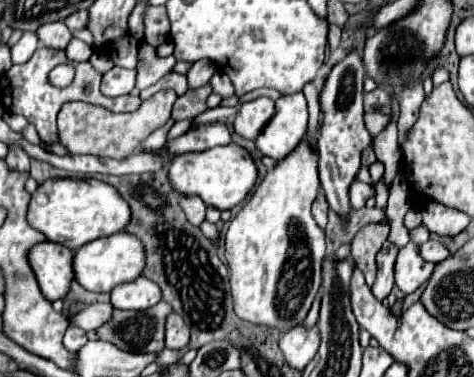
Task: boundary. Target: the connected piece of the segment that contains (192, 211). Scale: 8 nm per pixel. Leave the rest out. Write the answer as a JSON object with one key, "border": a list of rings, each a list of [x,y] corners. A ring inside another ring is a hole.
{"border":[[[179,199],[189,223],[193,223],[195,227],[199,227],[205,221],[205,203],[201,203],[201,199]]]}

